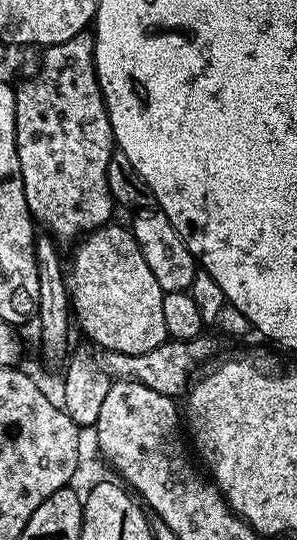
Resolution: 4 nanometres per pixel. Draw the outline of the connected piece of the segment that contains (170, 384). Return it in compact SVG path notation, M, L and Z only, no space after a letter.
M202 334L193 340L165 340L162 346L154 350L146 350L146 354L122 354L121 352L110 352L107 350L99 353L98 359L100 369L106 375L111 376L113 381L133 380L142 382L142 386L150 386L150 390L158 390L158 394L166 394L173 398L179 397L189 387L188 375L195 370L199 364L204 364L216 352L216 344Z

